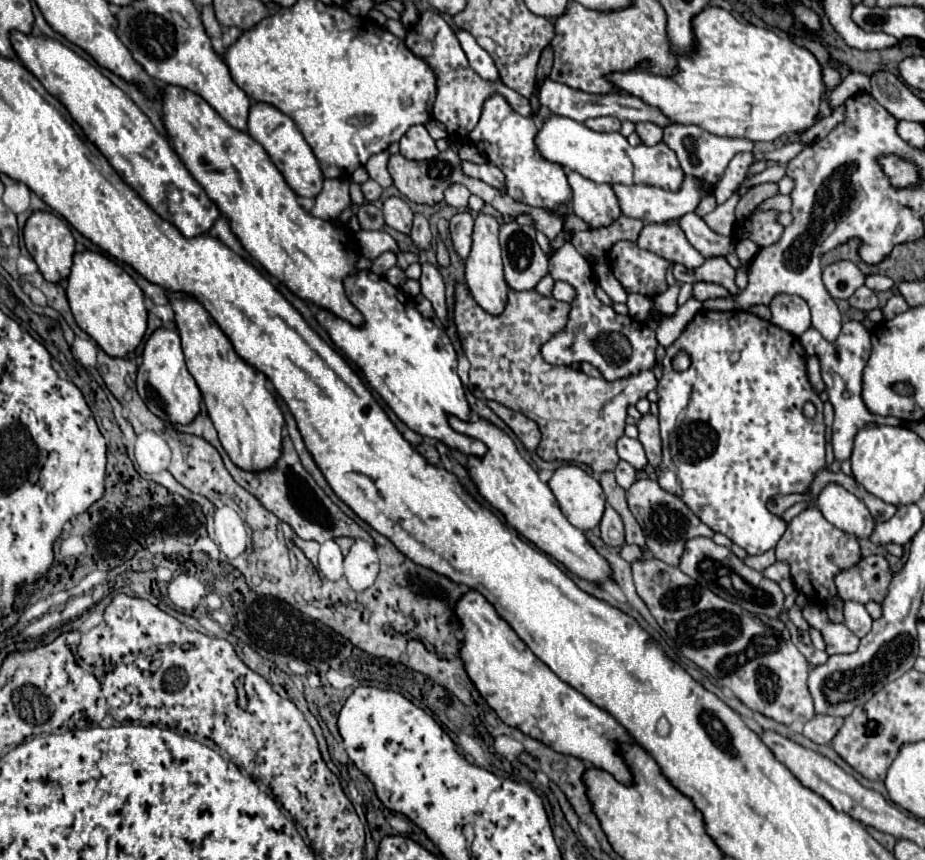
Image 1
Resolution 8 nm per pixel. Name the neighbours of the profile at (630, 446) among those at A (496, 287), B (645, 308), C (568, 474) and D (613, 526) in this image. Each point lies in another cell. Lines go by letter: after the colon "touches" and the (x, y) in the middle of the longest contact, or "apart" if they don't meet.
A: apart
B: apart
C: apart
D: apart

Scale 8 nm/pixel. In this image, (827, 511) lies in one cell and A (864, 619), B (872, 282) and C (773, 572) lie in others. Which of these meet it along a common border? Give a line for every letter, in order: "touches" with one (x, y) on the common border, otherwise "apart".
A: apart
B: apart
C: apart

